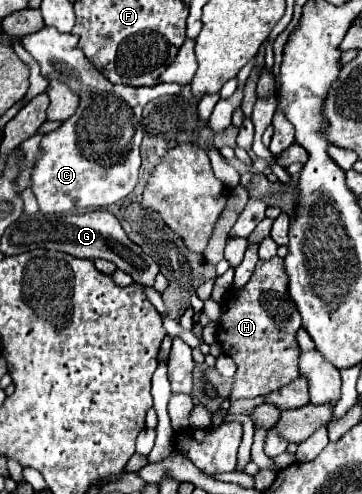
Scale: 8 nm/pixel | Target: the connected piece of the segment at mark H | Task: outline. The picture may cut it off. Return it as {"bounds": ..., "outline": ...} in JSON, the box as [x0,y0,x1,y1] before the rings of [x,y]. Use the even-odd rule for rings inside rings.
{"bounds":[217,256,301,400],"outline":[[[275,256],[269,262],[257,262],[257,270],[253,278],[245,284],[241,292],[229,292],[223,306],[221,306],[221,318],[217,326],[217,340],[225,354],[229,354],[237,364],[235,374],[235,386],[233,386],[233,400],[239,398],[255,398],[265,396],[295,378],[299,378],[297,372],[297,360],[299,360],[299,346],[295,342],[295,332],[301,328],[301,316],[297,316],[297,308],[293,308],[293,300],[285,296],[285,272],[281,268],[281,258]]]}

